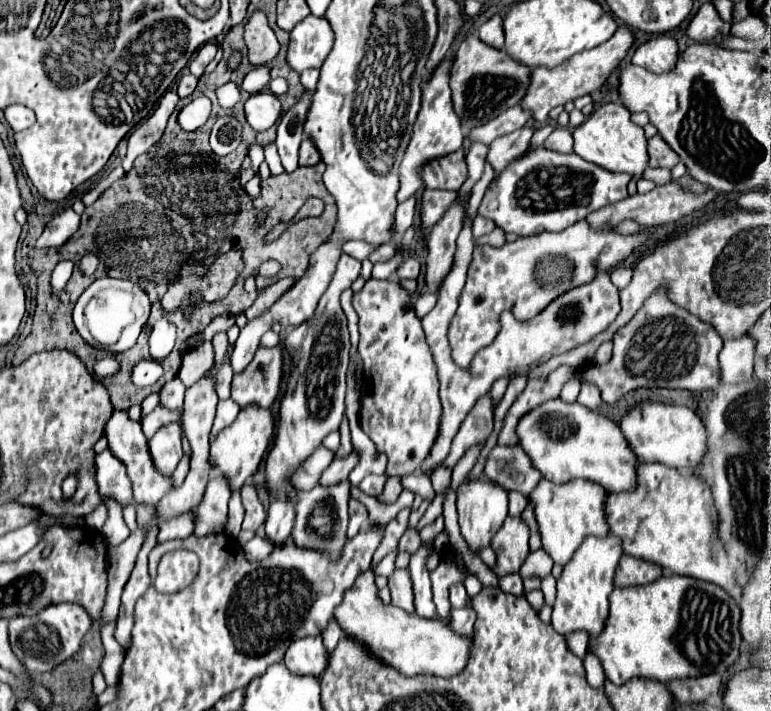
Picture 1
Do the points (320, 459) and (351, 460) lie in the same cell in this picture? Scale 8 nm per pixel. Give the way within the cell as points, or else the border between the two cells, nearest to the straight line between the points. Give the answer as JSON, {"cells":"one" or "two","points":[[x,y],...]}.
{"cells":"two","points":[[318,485],[321,476],[325,473],[325,470],[331,465],[331,462],[333,462],[334,459]]}

